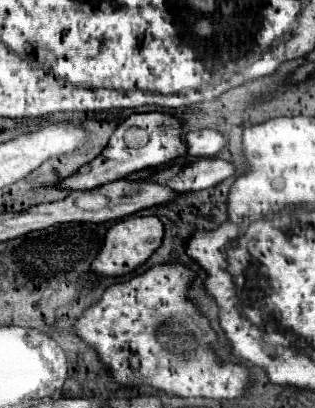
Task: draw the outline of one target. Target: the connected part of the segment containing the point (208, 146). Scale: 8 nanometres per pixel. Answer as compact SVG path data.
M218 130L188 132L186 142L190 142L190 156L216 156L228 146L228 138Z

